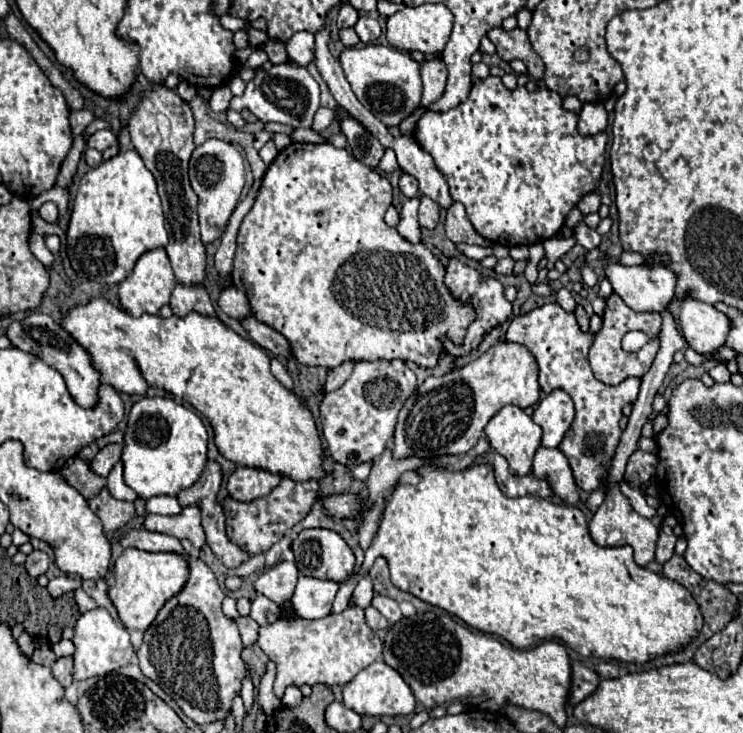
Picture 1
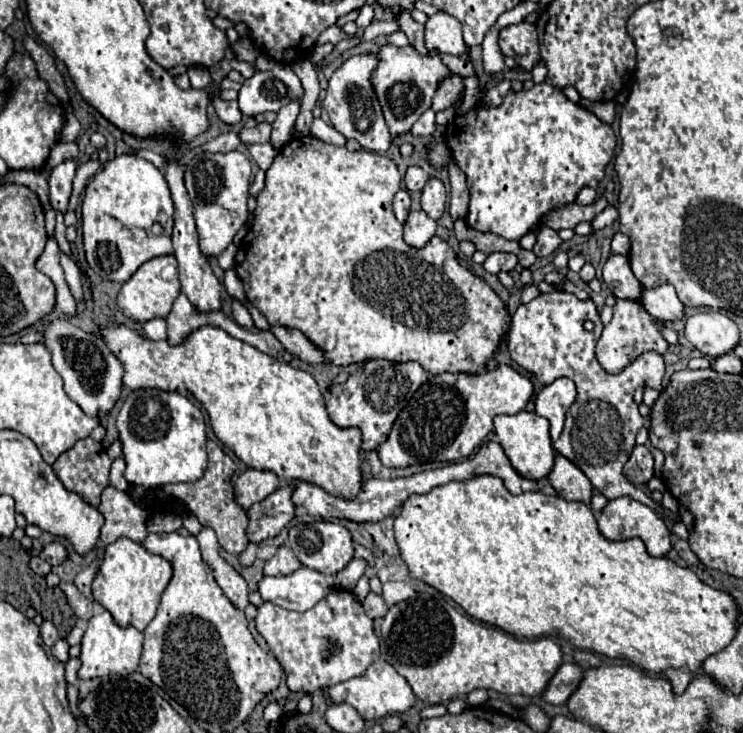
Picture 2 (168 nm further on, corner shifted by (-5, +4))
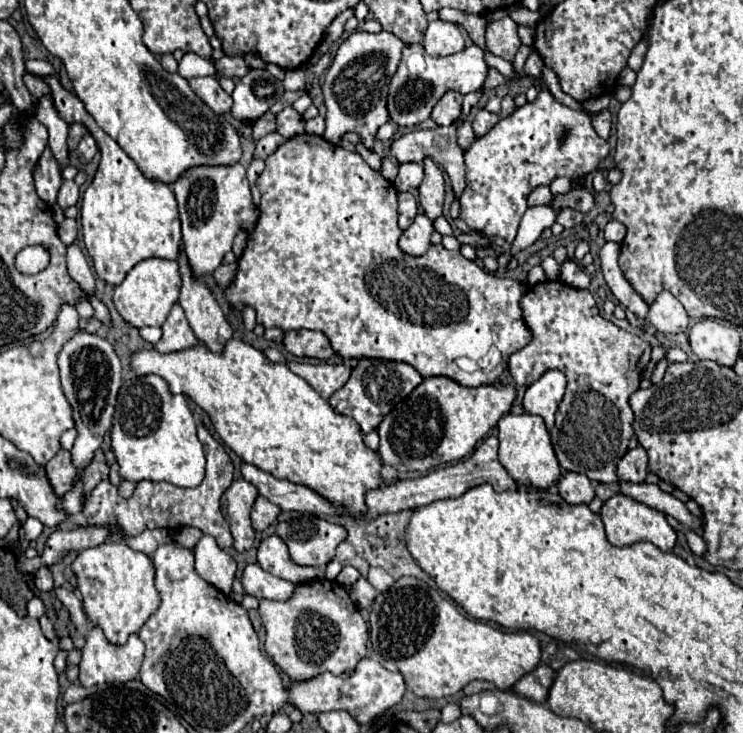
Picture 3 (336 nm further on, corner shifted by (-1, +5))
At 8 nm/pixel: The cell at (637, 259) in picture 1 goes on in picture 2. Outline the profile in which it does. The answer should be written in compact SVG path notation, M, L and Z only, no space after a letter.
M618 232L614 236L614 240L612 240L612 252L620 254L620 256L628 256L628 252L630 252L630 240L628 240L628 236L624 236L624 234Z

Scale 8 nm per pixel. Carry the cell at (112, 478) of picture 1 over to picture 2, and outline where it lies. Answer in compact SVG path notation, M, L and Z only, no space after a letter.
M116 458L112 462L112 472L110 472L110 484L116 490L128 490L130 484L124 478L124 458Z

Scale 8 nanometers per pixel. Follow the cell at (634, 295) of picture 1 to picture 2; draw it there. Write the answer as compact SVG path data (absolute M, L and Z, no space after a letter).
M660 284L654 288L642 288L642 306L646 312L662 322L676 322L682 318L684 304L678 300L672 284Z

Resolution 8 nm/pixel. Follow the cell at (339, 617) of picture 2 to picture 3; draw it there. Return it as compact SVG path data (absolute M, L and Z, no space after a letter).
M324 579L296 585L296 593L286 601L260 599L258 613L266 627L264 651L292 681L306 681L324 671L342 675L354 671L356 663L366 657L368 625L348 591L336 581Z

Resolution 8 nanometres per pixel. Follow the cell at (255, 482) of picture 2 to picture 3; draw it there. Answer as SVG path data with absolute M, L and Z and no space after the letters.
M244 479L232 481L232 485L222 495L224 517L234 537L234 549L240 553L248 551L256 537L256 531L252 529L252 523L250 523L250 509L256 497L258 497L256 487Z

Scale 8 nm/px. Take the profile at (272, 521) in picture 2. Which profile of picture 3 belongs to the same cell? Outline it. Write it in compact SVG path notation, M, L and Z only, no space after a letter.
M258 497L254 507L252 507L252 525L256 531L264 531L268 525L272 525L276 521L280 513L280 507L276 507L274 503L270 503L264 497Z

